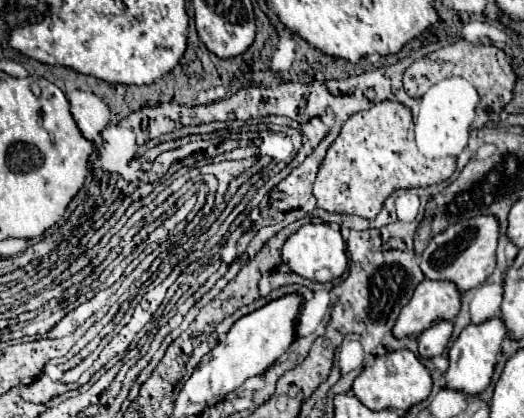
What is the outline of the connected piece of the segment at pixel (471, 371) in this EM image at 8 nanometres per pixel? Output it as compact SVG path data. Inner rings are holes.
M494 316L490 318L490 322L480 322L478 326L466 326L460 336L456 338L454 346L448 352L450 358L450 366L446 370L446 386L448 388L456 388L456 390L464 390L470 396L480 394L492 380L492 372L494 372L494 364L502 346L502 340L506 338L508 330L506 324L502 322L502 316Z

